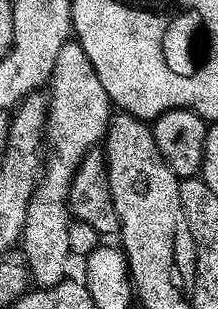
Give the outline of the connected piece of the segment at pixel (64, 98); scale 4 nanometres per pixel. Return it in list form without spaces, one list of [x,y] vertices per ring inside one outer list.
[[[78,42],[61,46],[61,52],[53,63],[50,88],[43,171],[29,202],[21,237],[21,251],[29,262],[31,279],[40,288],[52,288],[68,275],[67,260],[72,259],[69,226],[73,219],[67,207],[69,190],[85,154],[106,137],[113,115],[109,94],[105,94],[105,86],[101,86],[101,78],[97,78],[97,70],[93,70],[89,54],[85,54]]]

